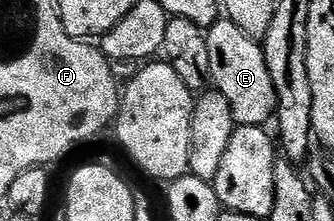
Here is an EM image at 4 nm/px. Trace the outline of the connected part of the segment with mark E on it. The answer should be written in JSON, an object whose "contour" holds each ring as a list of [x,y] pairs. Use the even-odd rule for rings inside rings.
{"contour":[[[220,19],[215,25],[205,30],[208,43],[208,67],[210,68],[210,80],[213,88],[228,99],[228,107],[232,107],[232,115],[238,125],[267,124],[266,120],[273,118],[278,112],[278,100],[276,99],[276,87],[272,87],[272,75],[268,75],[268,63],[266,62],[266,50],[257,41],[253,41],[236,23]]]}

